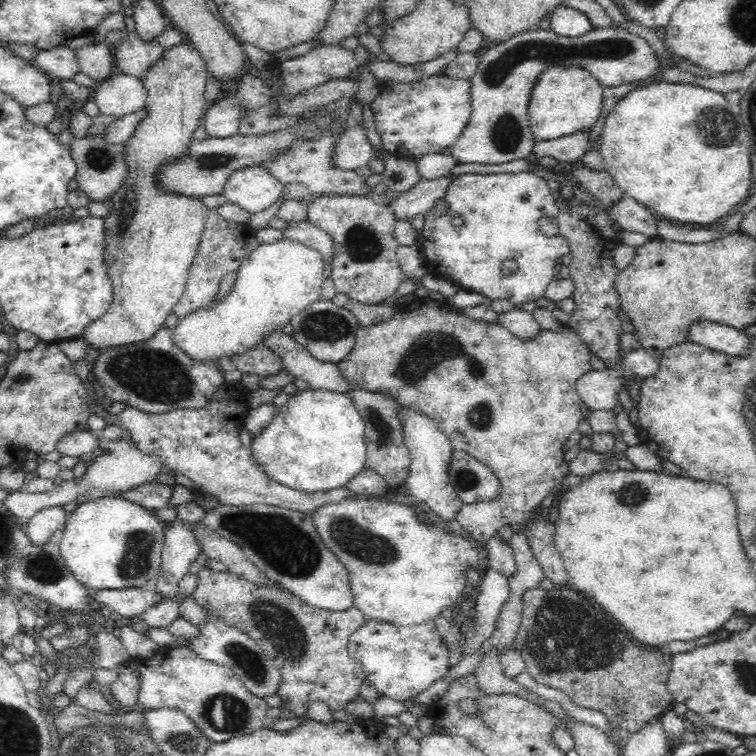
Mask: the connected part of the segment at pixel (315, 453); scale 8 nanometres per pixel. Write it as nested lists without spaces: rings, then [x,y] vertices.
[[[308,388],[290,396],[286,404],[277,410],[268,428],[254,436],[251,456],[275,483],[306,493],[329,492],[346,486],[365,467],[364,430],[364,420],[350,396]]]

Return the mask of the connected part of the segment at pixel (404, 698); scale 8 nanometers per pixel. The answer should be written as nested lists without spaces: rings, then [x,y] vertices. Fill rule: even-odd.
[[[367,620],[362,628],[350,635],[348,648],[350,656],[363,666],[365,678],[374,684],[381,696],[408,703],[408,698],[430,688],[450,668],[448,649],[438,633],[432,620],[420,626],[396,626]]]

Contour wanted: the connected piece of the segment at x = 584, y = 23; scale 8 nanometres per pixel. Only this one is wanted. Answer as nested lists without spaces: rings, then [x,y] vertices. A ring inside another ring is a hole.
[[[559,5],[549,17],[551,29],[560,36],[582,36],[595,28],[586,14],[563,5]]]

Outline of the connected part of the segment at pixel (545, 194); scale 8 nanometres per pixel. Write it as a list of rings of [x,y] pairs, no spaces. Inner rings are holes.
[[[529,171],[518,174],[460,174],[453,178],[453,182],[446,188],[445,199],[449,204],[447,215],[438,217],[428,211],[424,215],[424,226],[420,231],[419,247],[424,254],[424,264],[429,274],[438,274],[452,279],[459,288],[468,292],[483,294],[486,298],[496,300],[504,298],[510,300],[517,308],[524,302],[538,300],[545,296],[549,284],[554,281],[554,265],[556,259],[569,252],[569,243],[564,236],[554,234],[547,237],[540,230],[538,221],[543,216],[556,218],[559,207],[551,194],[552,184],[542,177],[535,176]],[[458,215],[461,224],[454,223],[454,216]],[[504,260],[514,260],[518,269],[511,275],[502,273]]]

